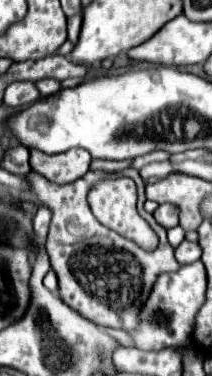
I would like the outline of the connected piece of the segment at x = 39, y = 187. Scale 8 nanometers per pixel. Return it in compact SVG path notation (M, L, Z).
M127 168L115 176L127 176L133 178L139 190L139 214L149 222L153 232L159 236L159 246L155 250L143 250L139 244L133 240L127 240L113 232L111 228L103 226L91 212L87 204L87 194L89 188L97 180L107 180L113 178L113 174L107 172L87 172L83 178L71 182L71 184L53 184L47 178L31 172L27 174L27 182L31 186L29 192L21 192L23 202L33 202L37 206L45 204L51 208L53 218L51 218L51 228L47 236L47 254L51 260L51 268L57 274L59 280L59 296L61 300L77 310L83 318L95 322L97 326L103 328L119 328L133 332L137 330L137 316L141 314L141 308L145 300L149 298L149 292L157 280L159 274L165 272L177 272L179 262L173 256L173 248L167 242L167 232L161 228L155 218L143 210L145 202L145 182L141 180L139 172L133 168Z

